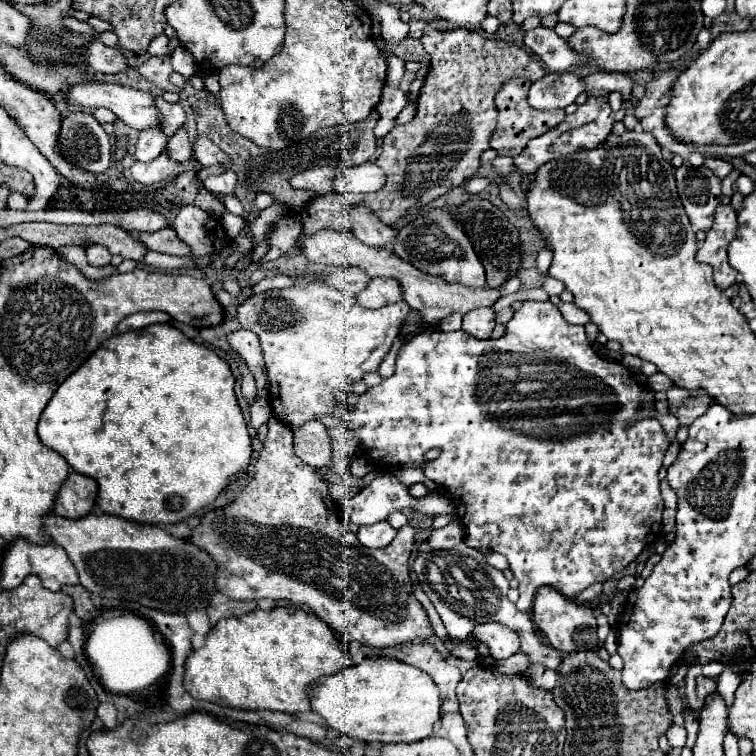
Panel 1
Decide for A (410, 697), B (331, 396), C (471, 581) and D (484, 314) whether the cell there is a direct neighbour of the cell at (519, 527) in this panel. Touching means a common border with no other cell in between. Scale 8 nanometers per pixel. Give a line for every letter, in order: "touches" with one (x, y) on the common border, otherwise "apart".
A: apart
B: touches (339, 408)
C: touches (472, 548)
D: touches (474, 336)

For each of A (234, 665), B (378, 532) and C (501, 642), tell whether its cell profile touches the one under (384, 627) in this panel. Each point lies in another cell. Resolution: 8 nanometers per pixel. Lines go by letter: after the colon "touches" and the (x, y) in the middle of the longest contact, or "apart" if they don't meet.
A: touches (325, 622)
B: touches (374, 548)
C: apart

